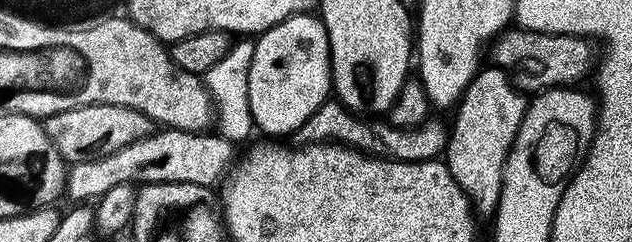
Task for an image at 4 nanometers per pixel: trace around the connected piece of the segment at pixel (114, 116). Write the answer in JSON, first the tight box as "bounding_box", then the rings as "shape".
{"bounding_box":[43,103,155,165],"shape":[[[92,103],[48,116],[44,120],[43,130],[49,144],[59,152],[66,164],[72,165],[98,159],[113,153],[115,149],[121,149],[123,145],[139,141],[155,131],[155,124],[142,111],[123,105]]]}

